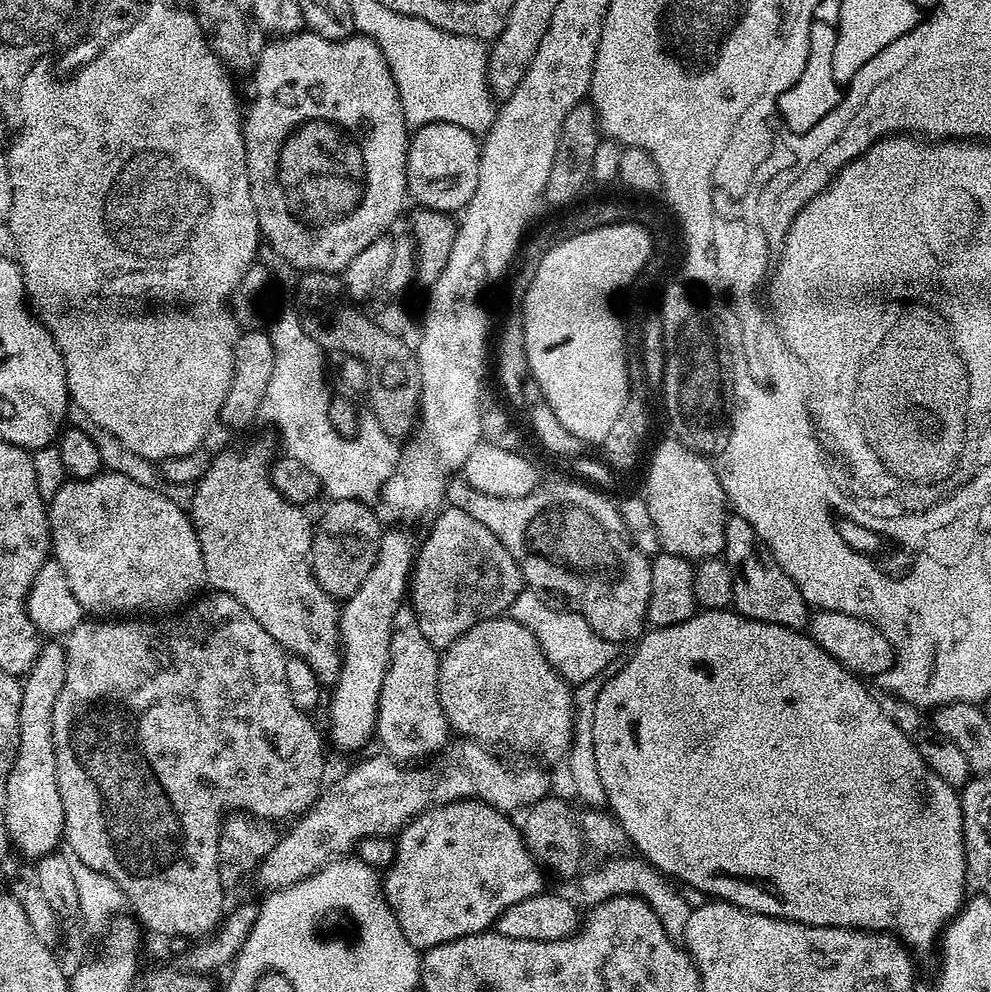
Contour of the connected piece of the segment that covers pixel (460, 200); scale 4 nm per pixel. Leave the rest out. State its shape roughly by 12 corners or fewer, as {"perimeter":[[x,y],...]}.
{"perimeter":[[446,122],[408,142],[408,196],[459,213],[478,186],[480,144]]}

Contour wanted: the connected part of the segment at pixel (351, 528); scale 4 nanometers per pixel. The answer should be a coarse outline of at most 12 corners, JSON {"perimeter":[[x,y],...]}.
{"perimeter":[[332,500],[312,537],[312,572],[347,598],[378,558],[377,513]]}

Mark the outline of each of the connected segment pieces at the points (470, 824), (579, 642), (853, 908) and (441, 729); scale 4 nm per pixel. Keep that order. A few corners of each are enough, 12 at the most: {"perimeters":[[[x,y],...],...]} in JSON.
{"perimeters":[[[479,798],[419,812],[382,876],[418,950],[487,932],[545,869]],[[532,589],[508,614],[535,634],[573,686],[603,675],[618,652],[577,612]],[[652,628],[594,759],[709,898],[941,939],[962,806],[861,677]],[[394,614],[375,739],[401,762],[449,743],[441,653]]]}

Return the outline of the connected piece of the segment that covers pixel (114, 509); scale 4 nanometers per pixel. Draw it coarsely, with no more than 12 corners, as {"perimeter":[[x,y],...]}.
{"perimeter":[[104,470],[47,505],[85,613],[164,614],[205,587],[189,513]]}

